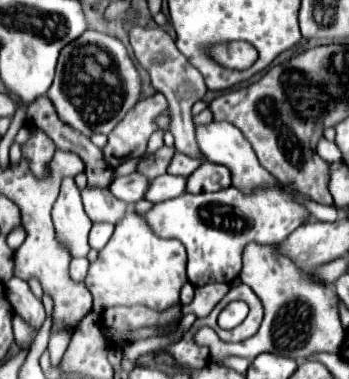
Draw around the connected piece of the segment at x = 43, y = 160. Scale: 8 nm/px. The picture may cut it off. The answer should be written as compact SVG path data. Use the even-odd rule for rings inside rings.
M38 131L30 141L22 145L22 155L30 161L30 169L34 171L36 177L46 177L48 175L48 163L56 151L56 145L48 135Z

